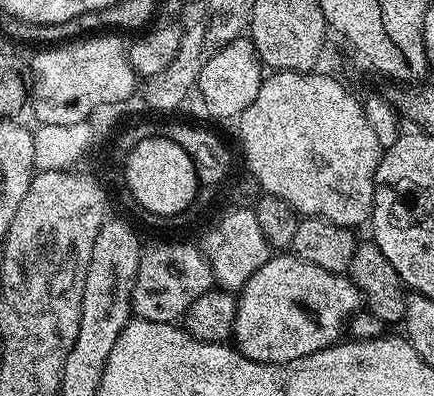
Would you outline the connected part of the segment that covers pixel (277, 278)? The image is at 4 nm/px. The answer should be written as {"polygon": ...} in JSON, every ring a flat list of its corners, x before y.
{"polygon":[[279,252,267,259,265,264,261,264,261,268,257,268,257,272,253,272,253,276,249,276,249,280,238,291,237,301,235,303,235,328,233,331,233,345,236,350,240,350,243,355,254,362,264,362,265,364,285,364,293,360,301,360,305,356,309,356,318,350,324,350,330,346,334,346,340,341,342,332,348,325,350,319,354,318,361,306,361,295,358,288,354,285,346,273,334,274,325,268,317,268,317,264,309,264,305,260,301,260,293,252]]}

